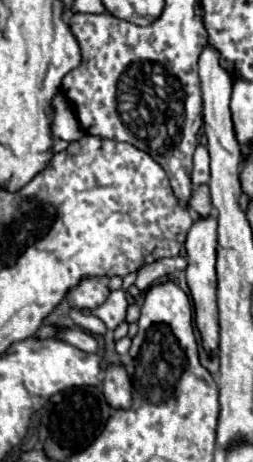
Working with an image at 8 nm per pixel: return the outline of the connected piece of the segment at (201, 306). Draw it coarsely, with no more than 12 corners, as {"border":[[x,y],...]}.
{"border":[[215,216],[193,222],[187,284],[205,350],[219,344]]}

